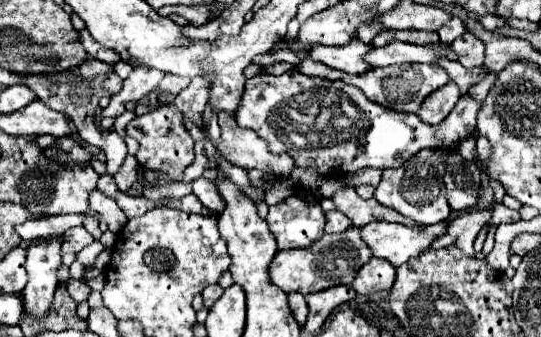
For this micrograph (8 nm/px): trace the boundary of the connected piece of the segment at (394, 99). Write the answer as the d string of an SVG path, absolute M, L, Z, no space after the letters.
M309 57L303 59L303 63L299 67L301 73L307 73L311 77L323 77L323 79L331 79L331 81L343 81L343 83L351 83L355 87L359 87L367 99L371 99L373 103L383 105L385 109L395 109L401 113L417 113L419 105L425 101L427 95L431 95L433 91L437 91L439 87L443 87L445 83L449 83L447 73L439 67L439 65L389 65L389 67L379 67L379 69L371 69L371 73L367 71L365 75L349 75L343 73L339 69L327 69L325 65L319 65L319 61L311 61Z

